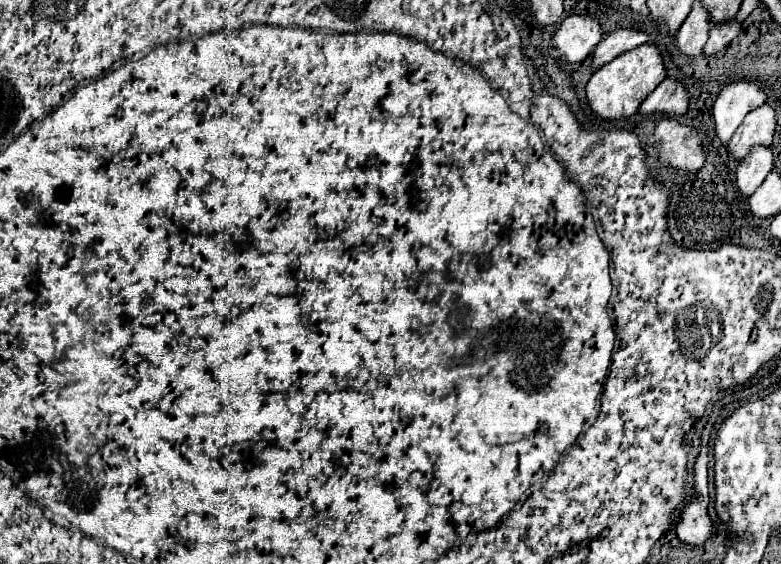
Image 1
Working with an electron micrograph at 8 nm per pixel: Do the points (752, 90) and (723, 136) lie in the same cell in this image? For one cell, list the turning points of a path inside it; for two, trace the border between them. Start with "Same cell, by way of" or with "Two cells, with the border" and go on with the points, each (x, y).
Same cell, by way of (735, 113)

